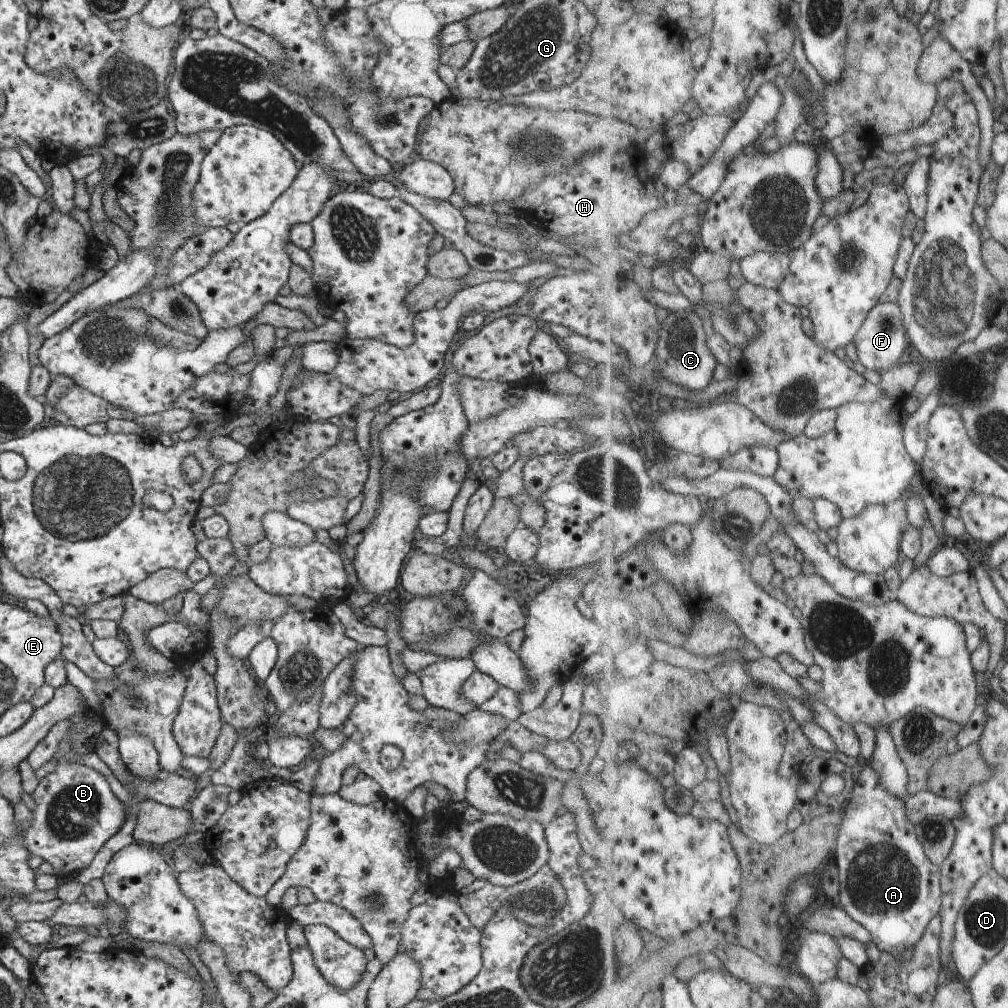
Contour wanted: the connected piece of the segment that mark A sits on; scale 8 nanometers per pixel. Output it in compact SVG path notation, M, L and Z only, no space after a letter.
M874 767L861 771L854 798L848 804L848 814L836 848L843 882L843 894L838 904L873 932L874 940L883 950L893 952L898 958L901 958L906 949L916 947L922 942L930 923L941 914L946 901L943 865L930 858L919 835L922 826L910 820L908 809L905 800L886 790Z

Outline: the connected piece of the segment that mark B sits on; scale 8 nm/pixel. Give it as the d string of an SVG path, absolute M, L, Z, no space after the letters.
M62 761L50 772L39 780L38 787L32 794L36 810L33 812L33 820L30 828L24 832L27 849L32 856L41 856L46 862L50 862L56 869L58 877L72 877L77 870L86 868L104 843L120 830L125 822L125 806L116 798L110 790L108 782L95 769L76 763L71 765Z

